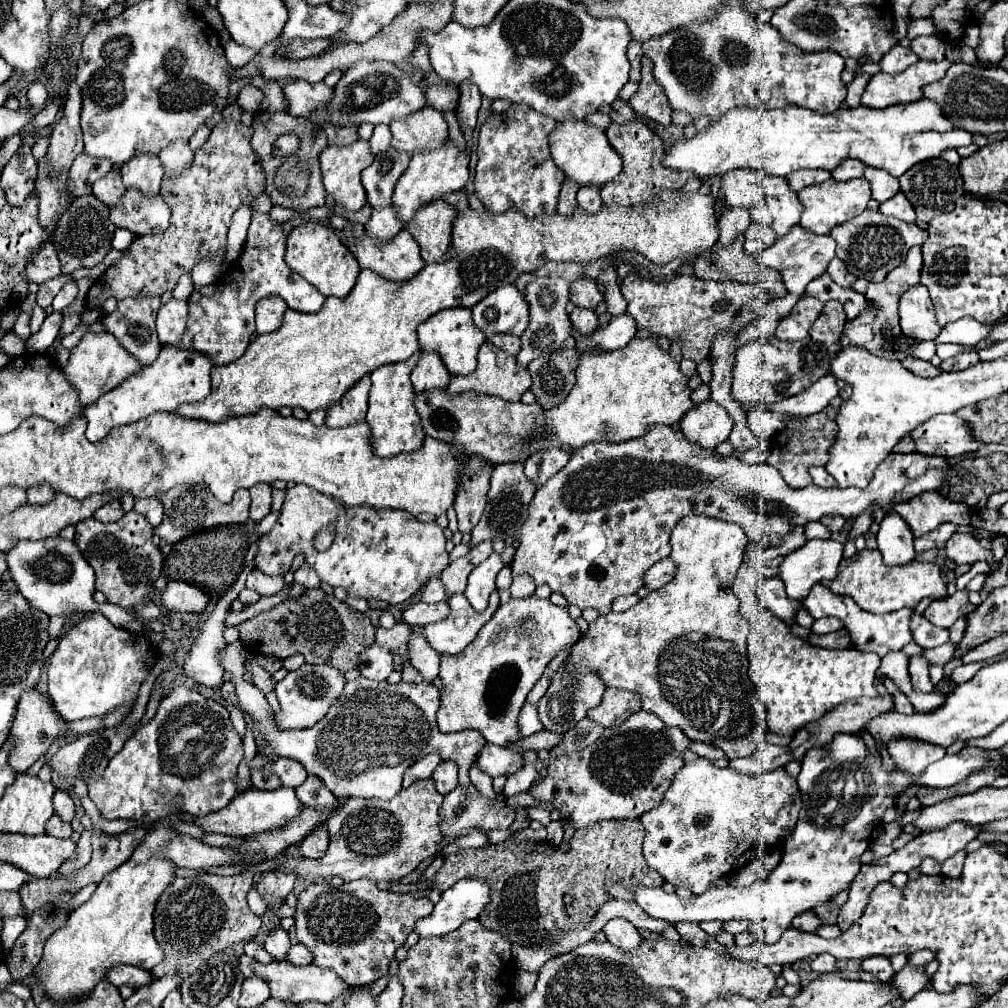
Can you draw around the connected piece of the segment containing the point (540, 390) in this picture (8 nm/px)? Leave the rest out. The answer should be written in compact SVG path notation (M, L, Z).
M558 350L552 356L536 358L528 364L528 372L532 376L532 392L536 402L550 410L558 406L572 390L576 382L576 366L578 366L578 352L576 350Z

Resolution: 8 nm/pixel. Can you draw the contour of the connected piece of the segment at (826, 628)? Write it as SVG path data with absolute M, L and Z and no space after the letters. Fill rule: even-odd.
M820 618L814 622L812 626L812 632L814 634L830 634L830 632L836 632L842 628L842 622L838 618Z

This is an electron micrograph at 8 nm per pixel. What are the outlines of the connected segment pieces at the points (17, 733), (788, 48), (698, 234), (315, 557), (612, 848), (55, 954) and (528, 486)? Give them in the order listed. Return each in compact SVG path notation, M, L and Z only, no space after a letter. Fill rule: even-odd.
M30 688L24 690L18 702L18 712L12 724L10 734L14 736L14 750L10 754L10 766L14 766L16 772L26 772L40 756L44 756L48 752L48 748L52 744L56 744L60 738L76 738L82 734L88 734L92 730L102 728L102 718L88 718L88 720L78 720L78 722L66 722L56 710L52 700L38 692L38 688Z
M738 2L720 6L710 22L686 26L670 34L650 38L642 44L642 50L652 60L654 78L662 84L670 100L670 106L694 118L708 116L710 122L714 122L718 116L738 106L762 110L762 108L784 108L794 104L822 114L830 114L838 110L846 98L846 84L842 84L840 78L840 72L844 68L842 56L834 54L834 50L804 52L798 46L784 42L772 24L764 24L762 28L754 20L754 16L746 12Z
M666 190L660 196L658 204L646 206L640 214L622 206L614 206L614 208L602 206L602 210L594 216L582 210L576 210L572 216L550 214L542 218L526 218L524 214L518 214L518 210L492 214L488 210L476 212L470 208L466 212L460 212L454 220L452 248L450 248L448 260L424 266L422 272L418 272L412 280L406 280L406 282L390 282L372 270L362 270L352 292L346 298L332 298L332 296L326 298L320 312L304 314L288 308L286 314L282 316L284 320L278 330L270 334L262 334L256 340L252 340L248 350L236 362L230 362L226 366L214 366L210 396L206 396L202 402L182 404L176 412L186 418L220 422L220 420L226 420L228 416L256 414L264 406L272 410L278 410L282 406L290 406L290 408L300 406L306 412L328 408L328 404L330 406L336 404L342 398L342 394L346 394L348 388L352 388L362 376L374 372L378 366L408 360L414 352L418 352L420 350L418 336L416 336L418 324L426 322L430 316L446 308L456 308L456 306L472 308L488 292L494 292L498 286L504 286L504 284L514 284L514 280L520 274L534 272L550 260L590 264L618 250L634 250L646 256L652 264L664 266L688 254L702 254L708 248L712 248L716 240L718 240L718 226L714 216L714 200L700 192L684 194L682 190Z
M296 484L286 490L286 498L280 510L280 516L274 524L274 528L264 534L258 540L258 552L256 552L256 568L266 574L286 574L292 566L292 560L296 554L304 554L306 562L316 570L322 582L330 586L340 586L348 592L348 596L358 596L358 598L376 598L384 600L388 604L402 604L424 584L428 584L432 578L440 576L444 568L448 568L448 552L446 552L446 538L442 534L442 528L436 522L418 522L410 512L404 510L374 510L368 506L358 506L358 508L346 508L340 506L338 500L326 498L324 494L318 494L314 488L306 484ZM334 522L336 524L336 538L332 546L326 552L316 552L314 550L314 536L320 530L320 526L326 526Z
M606 820L586 828L578 828L570 840L570 850L562 852L550 842L522 842L510 846L486 846L458 850L446 856L444 866L430 880L430 886L444 892L462 878L478 878L490 886L492 898L478 920L494 930L510 944L540 946L552 932L568 932L578 924L594 920L598 910L610 900L606 880L612 876L626 888L662 886L664 878L646 866L642 842L646 830L636 820ZM564 896L572 896L572 904L564 904Z
M172 804L174 812L160 818L146 834L142 844L130 856L130 862L106 874L88 902L70 912L68 922L58 928L44 944L44 956L34 968L44 994L52 1002L68 1002L86 996L116 964L132 964L152 970L162 962L164 952L154 940L154 908L160 894L174 882L176 868L168 858L162 858L166 842L178 838L174 822L180 822L184 812Z
M512 462L512 464L498 464L492 470L492 482L490 482L490 492L488 492L488 504L486 510L480 518L480 522L472 528L472 538L470 538L470 546L476 546L484 540L506 540L506 538L514 538L518 534L518 530L522 528L522 524L528 518L528 506L532 502L536 494L536 486L534 482L530 482L524 476L524 466L520 462Z

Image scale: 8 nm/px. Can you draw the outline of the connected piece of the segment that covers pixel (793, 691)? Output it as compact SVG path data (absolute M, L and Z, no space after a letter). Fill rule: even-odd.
M740 574L734 582L734 592L742 602L740 614L750 622L748 636L748 674L756 686L756 696L768 706L768 734L776 744L786 746L798 726L818 720L828 710L838 706L842 700L860 696L878 696L876 692L876 670L880 666L880 656L862 650L828 650L814 646L802 638L790 634L788 626L774 616L764 602L756 596L756 606L752 606L756 590L756 578L750 582L750 574Z

